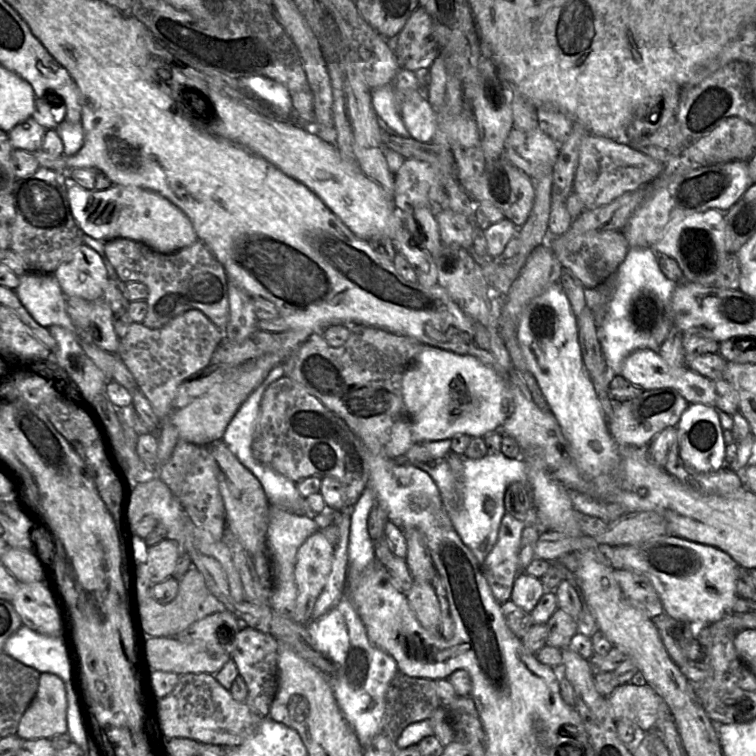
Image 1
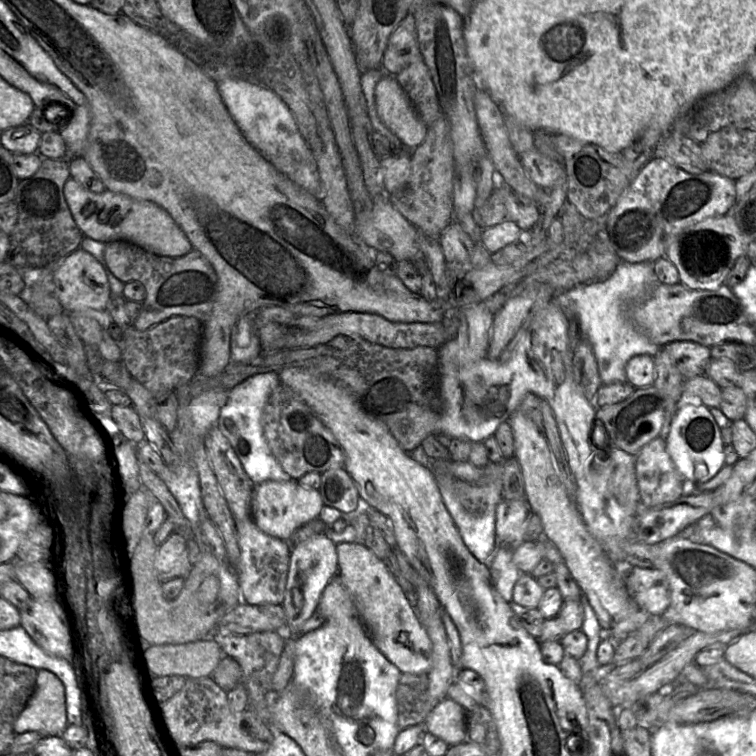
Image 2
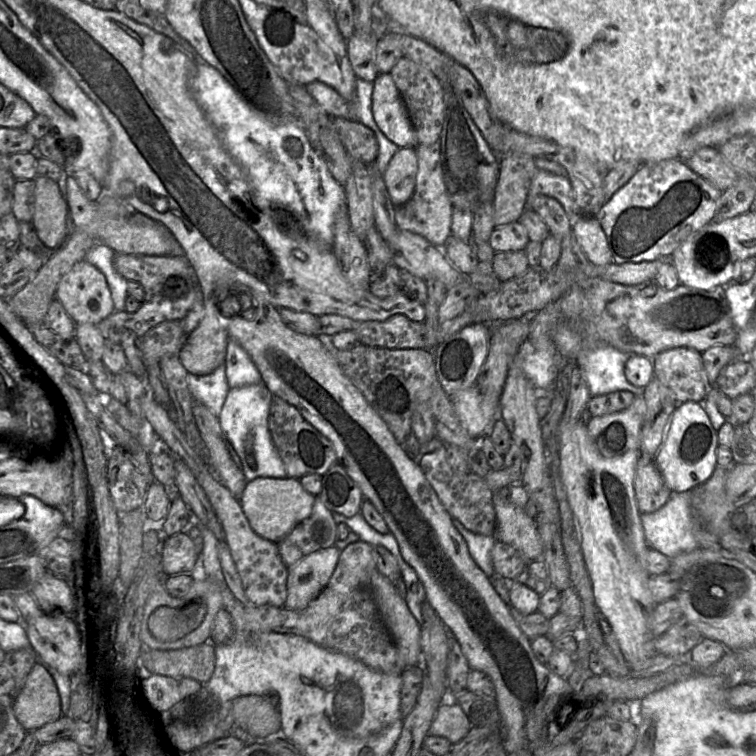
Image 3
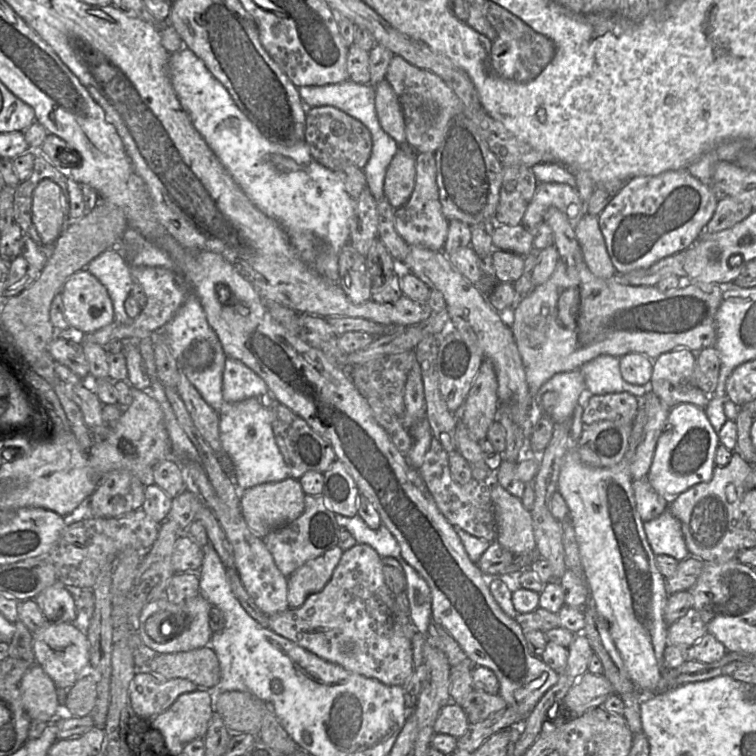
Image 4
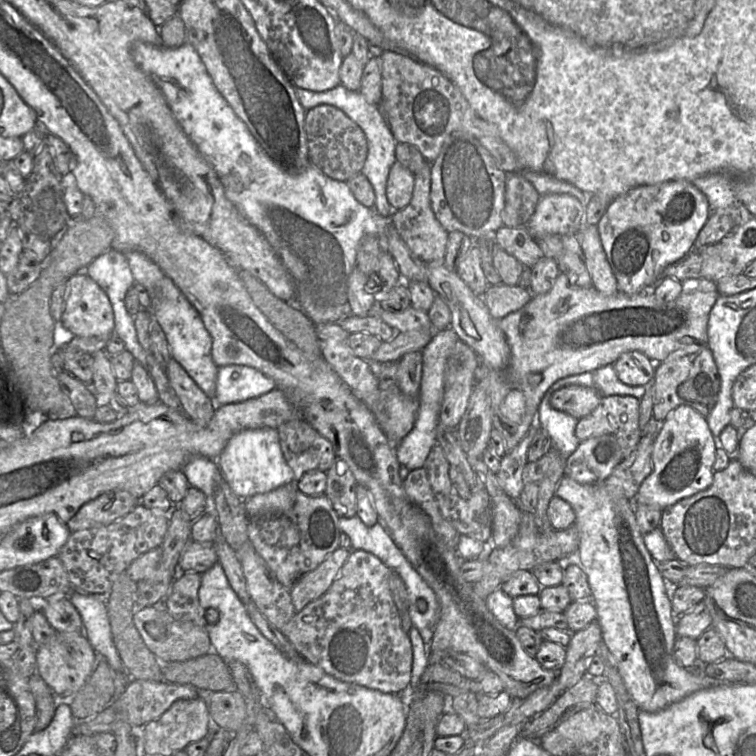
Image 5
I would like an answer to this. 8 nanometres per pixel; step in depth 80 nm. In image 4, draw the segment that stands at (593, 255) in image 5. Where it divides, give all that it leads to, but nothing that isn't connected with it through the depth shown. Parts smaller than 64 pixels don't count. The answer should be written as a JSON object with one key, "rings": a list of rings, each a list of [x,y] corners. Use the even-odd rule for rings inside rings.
{"rings":[[[585,213],[574,227],[574,231],[589,270],[598,278],[613,278],[616,270],[607,252],[598,216]]]}

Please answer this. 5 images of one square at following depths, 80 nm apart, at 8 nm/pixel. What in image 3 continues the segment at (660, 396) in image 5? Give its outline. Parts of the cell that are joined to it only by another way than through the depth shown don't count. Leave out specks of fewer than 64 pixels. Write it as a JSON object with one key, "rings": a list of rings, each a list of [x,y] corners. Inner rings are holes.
{"rings":[[[677,347],[651,358],[653,377],[671,389],[677,403],[702,403],[710,389],[700,352]]]}

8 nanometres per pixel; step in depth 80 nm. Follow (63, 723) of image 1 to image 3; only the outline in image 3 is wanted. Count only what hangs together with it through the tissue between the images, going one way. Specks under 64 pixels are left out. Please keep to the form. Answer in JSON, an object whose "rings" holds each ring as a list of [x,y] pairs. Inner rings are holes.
{"rings":[[[37,661],[34,664],[24,686],[14,698],[13,710],[17,721],[27,732],[34,732],[63,716],[57,685],[43,663]]]}

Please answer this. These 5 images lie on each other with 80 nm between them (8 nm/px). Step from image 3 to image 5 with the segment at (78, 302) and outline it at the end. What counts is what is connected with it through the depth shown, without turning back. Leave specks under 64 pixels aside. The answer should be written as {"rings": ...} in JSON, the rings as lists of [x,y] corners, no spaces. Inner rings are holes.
{"rings":[[[84,273],[72,275],[67,282],[62,325],[77,337],[114,334],[114,311],[105,291]]]}

